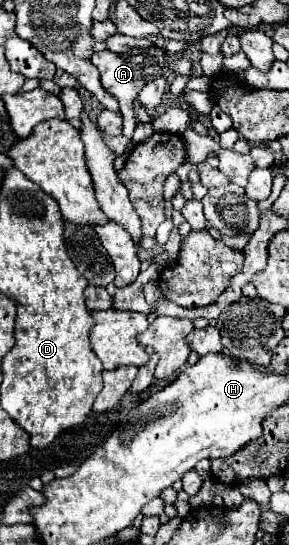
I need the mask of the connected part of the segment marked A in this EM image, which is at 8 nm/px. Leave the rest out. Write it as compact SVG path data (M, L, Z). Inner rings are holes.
M132 48L124 54L116 54L110 50L102 50L102 52L94 52L92 54L92 64L98 68L100 72L100 80L102 86L118 98L120 102L120 110L124 116L124 136L132 138L134 128L136 128L136 120L134 120L134 112L132 112L132 102L138 98L138 92L144 88L144 84L148 84L150 80L156 80L158 76L162 76L162 72L170 72L170 64L166 58L166 52L162 48Z

